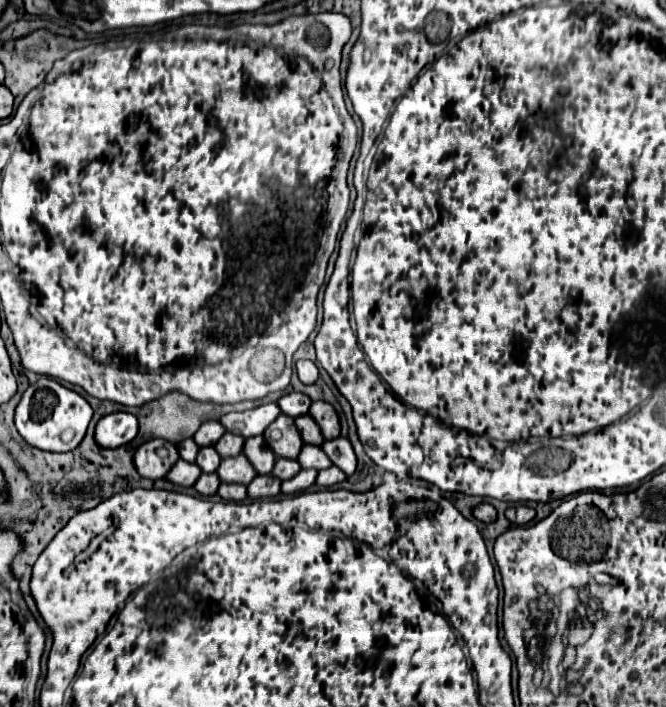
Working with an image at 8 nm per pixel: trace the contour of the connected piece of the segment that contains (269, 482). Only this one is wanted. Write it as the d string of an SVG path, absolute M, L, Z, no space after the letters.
M270 474L256 476L248 484L248 498L272 498L278 494L280 494L280 480Z

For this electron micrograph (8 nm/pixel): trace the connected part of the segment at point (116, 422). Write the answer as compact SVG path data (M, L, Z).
M114 412L96 424L96 442L102 448L118 448L134 440L138 432L138 420L128 412Z

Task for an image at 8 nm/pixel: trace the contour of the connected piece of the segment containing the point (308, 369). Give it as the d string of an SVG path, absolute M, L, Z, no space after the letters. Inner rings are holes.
M298 360L296 372L298 372L298 378L302 384L314 384L318 380L318 368L310 360Z

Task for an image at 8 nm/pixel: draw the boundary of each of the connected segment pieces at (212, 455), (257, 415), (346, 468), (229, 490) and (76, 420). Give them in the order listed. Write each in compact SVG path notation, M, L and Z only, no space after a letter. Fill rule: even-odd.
M206 446L206 448L200 448L196 464L202 468L202 472L214 472L218 468L220 460L222 458L218 456L218 452L212 446Z
M264 404L246 412L230 412L220 418L220 424L232 434L238 434L242 438L252 438L260 436L268 428L268 424L276 420L278 414L280 408L276 404Z
M340 436L334 440L326 440L322 444L322 450L332 460L334 466L338 466L346 476L352 476L352 472L356 470L356 456L354 456L354 450L348 438Z
M220 484L218 496L220 496L222 500L242 502L242 500L246 498L246 486L242 486L242 484Z
M44 376L22 394L16 406L14 422L20 436L30 446L46 450L46 452L68 452L82 442L90 418L92 418L92 408L80 394Z

